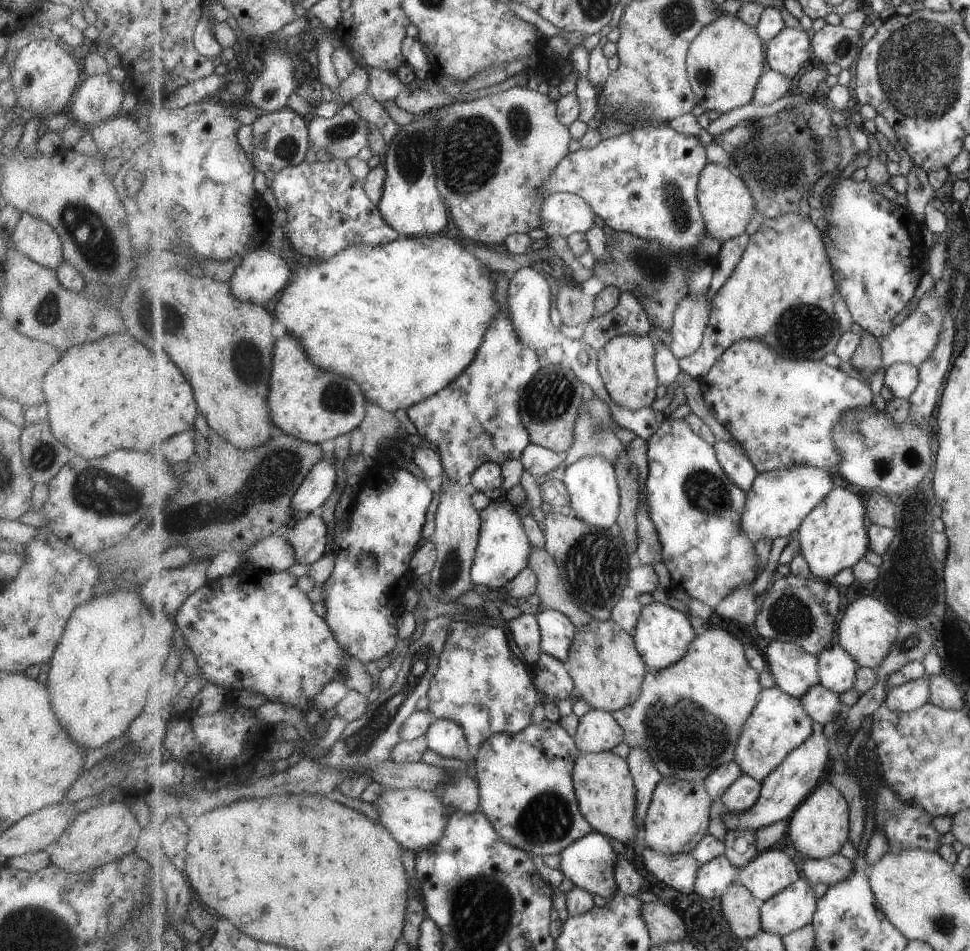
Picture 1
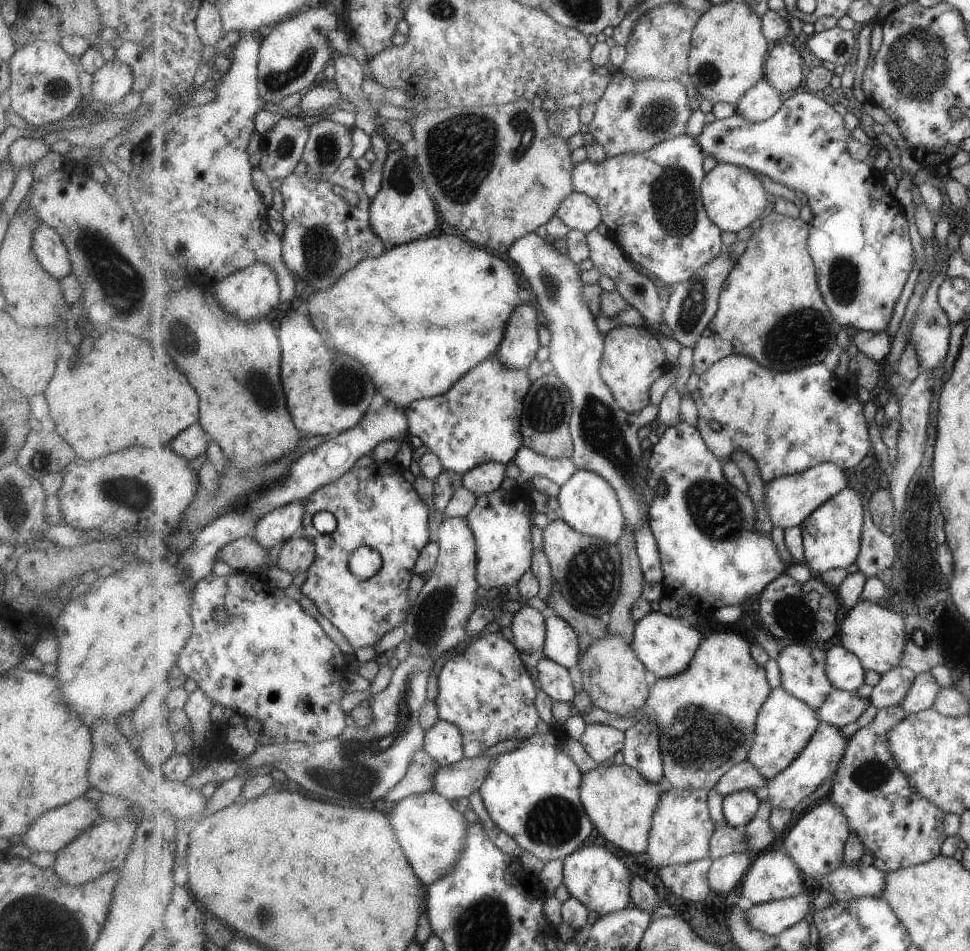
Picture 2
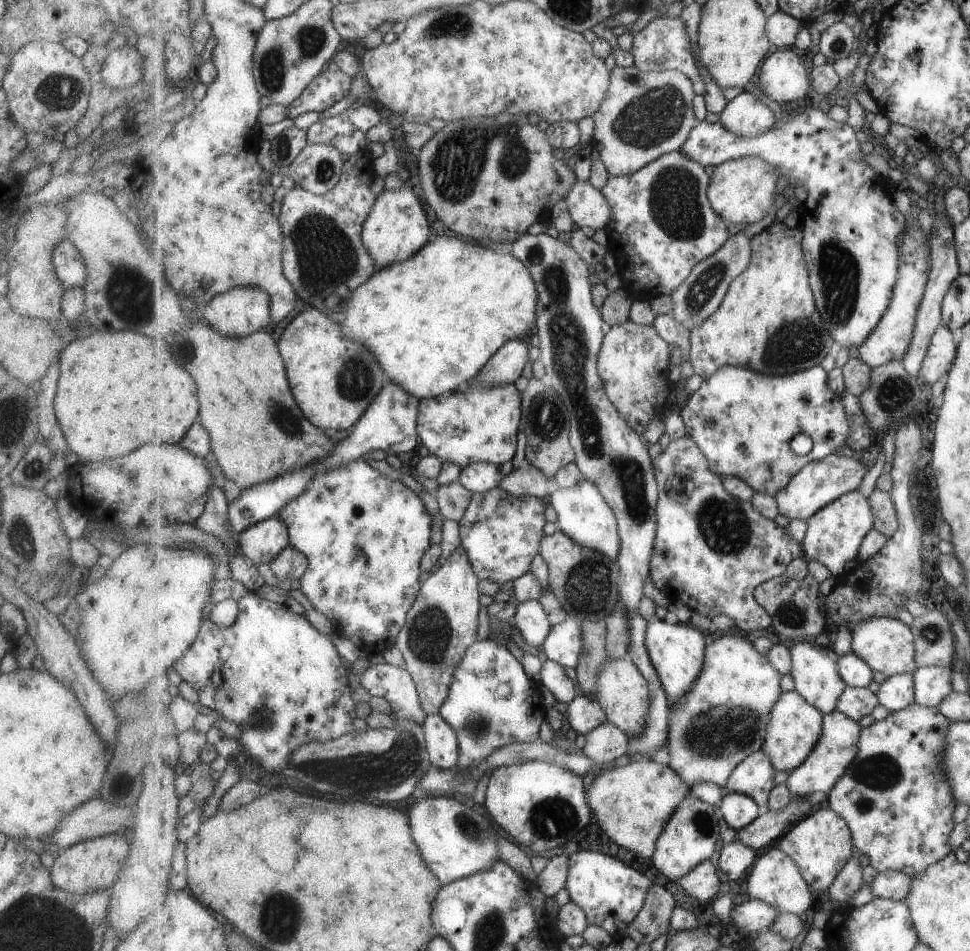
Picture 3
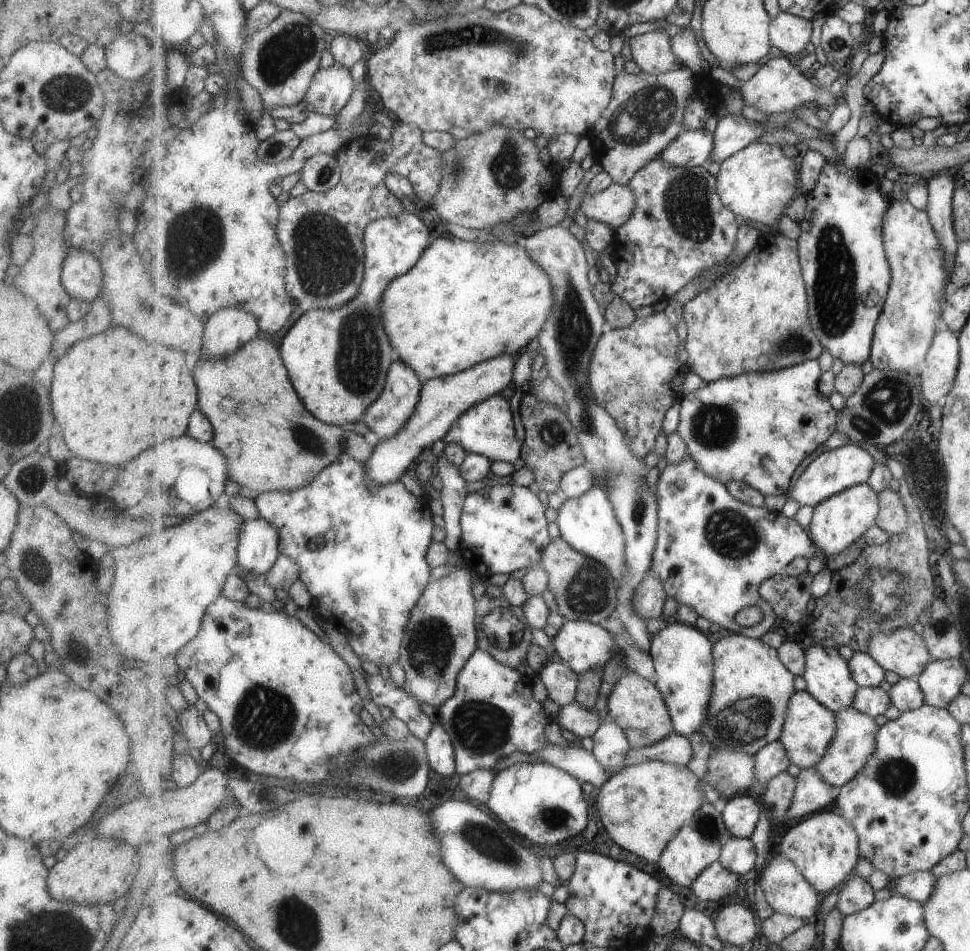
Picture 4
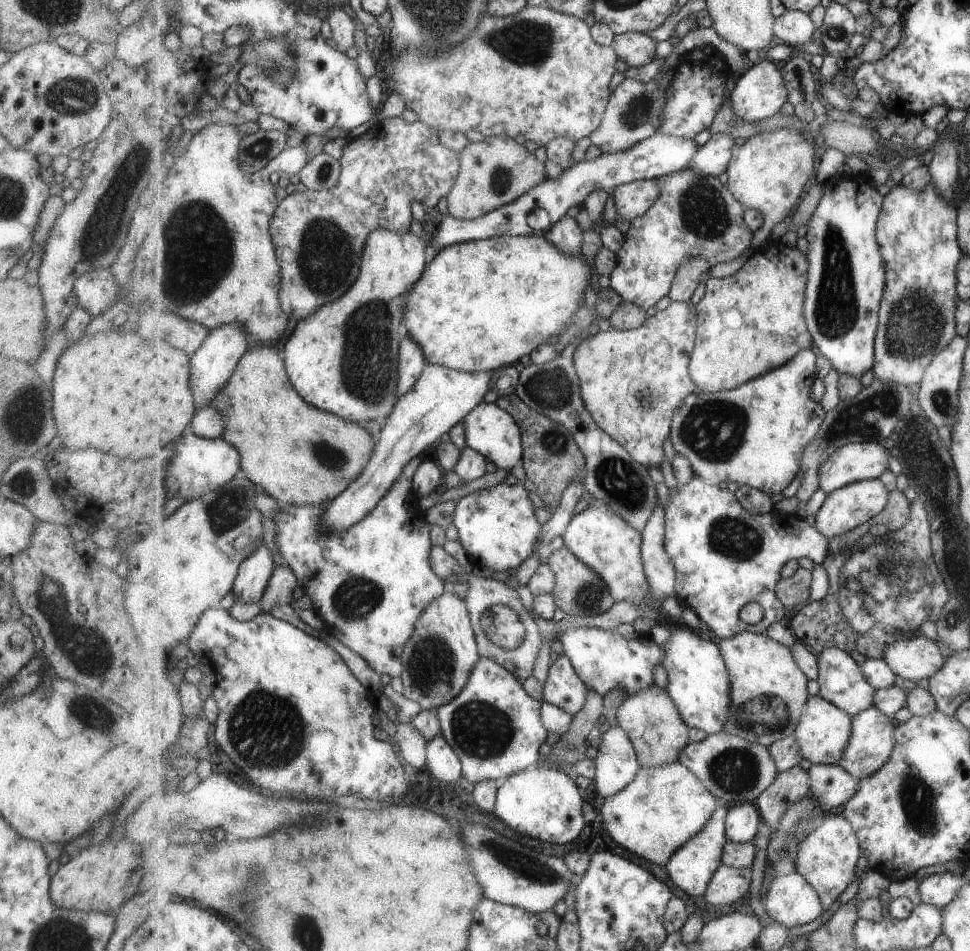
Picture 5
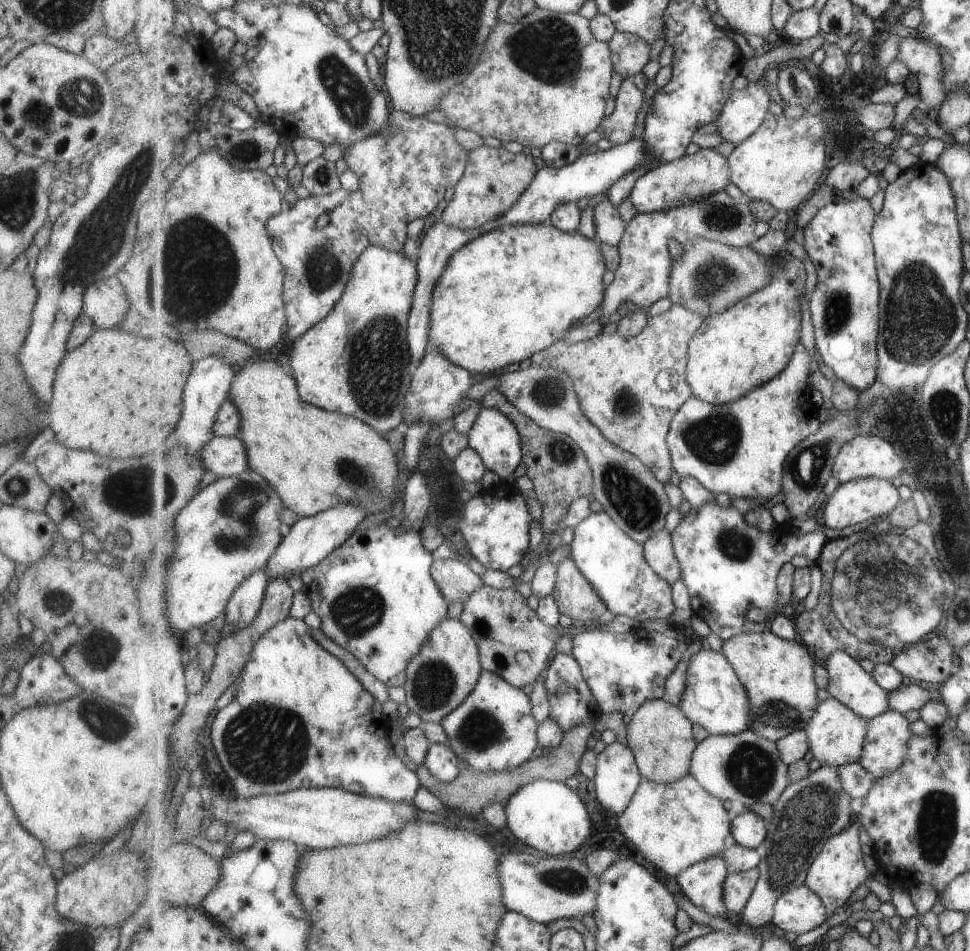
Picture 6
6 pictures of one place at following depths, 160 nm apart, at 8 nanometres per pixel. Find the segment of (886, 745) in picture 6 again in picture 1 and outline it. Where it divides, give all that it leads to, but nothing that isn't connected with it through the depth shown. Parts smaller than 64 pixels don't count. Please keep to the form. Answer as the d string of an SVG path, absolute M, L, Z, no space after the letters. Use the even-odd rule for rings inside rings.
M813 722L812 736L799 745L763 782L758 801L745 812L733 813L724 809L725 824L728 829L747 826L754 832L767 825L788 819L796 812L797 807L821 784L828 766L831 764L831 748L825 736L825 725Z

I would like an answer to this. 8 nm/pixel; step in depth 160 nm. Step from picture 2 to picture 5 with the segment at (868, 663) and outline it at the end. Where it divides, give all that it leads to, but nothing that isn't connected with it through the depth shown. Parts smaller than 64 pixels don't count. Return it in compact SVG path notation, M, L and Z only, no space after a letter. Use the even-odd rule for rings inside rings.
M919 634L896 640L893 644L886 646L885 660L900 677L916 681L923 680L923 678L930 679L934 674L937 674L948 661L948 658L943 656L943 652L941 652L937 641Z

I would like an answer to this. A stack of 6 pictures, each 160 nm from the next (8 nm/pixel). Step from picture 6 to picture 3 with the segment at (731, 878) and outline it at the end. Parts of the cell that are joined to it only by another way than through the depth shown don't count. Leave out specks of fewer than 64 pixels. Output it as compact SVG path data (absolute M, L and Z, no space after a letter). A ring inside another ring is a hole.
M709 859L675 882L683 887L689 895L700 901L711 900L728 888L721 882L715 864Z

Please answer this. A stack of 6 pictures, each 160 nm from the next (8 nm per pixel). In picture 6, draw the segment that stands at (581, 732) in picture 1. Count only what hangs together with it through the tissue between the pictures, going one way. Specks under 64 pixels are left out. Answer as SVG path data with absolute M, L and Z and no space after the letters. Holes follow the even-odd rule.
M616 739L600 753L594 790L599 802L609 812L617 816L624 813L642 779L636 756L630 746Z

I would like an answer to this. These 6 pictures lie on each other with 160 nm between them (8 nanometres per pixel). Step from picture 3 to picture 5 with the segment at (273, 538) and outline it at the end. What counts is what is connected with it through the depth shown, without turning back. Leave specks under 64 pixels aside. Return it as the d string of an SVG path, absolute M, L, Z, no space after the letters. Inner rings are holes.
M262 543L240 566L240 573L233 590L236 600L261 602L275 572L276 567L273 564L271 550Z

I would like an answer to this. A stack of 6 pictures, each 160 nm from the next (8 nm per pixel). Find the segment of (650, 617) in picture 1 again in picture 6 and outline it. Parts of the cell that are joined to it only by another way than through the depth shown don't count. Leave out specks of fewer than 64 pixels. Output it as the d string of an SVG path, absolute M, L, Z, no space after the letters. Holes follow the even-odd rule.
M705 648L691 658L687 688L680 706L695 725L704 726L711 735L736 735L752 725L752 706L748 690L722 652Z

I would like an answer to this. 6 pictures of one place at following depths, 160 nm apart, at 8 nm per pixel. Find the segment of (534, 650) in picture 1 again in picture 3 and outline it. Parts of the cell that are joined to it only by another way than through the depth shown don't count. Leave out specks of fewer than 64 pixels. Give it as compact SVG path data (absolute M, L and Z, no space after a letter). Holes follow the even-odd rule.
M539 599L519 603L514 622L524 640L535 647L544 644L553 627Z

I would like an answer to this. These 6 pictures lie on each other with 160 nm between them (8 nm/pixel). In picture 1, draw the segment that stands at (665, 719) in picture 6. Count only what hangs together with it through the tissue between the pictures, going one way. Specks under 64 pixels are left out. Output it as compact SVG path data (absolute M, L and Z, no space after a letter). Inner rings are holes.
M612 618L606 621L593 619L591 623L579 629L567 663L580 696L592 708L614 714L638 701L646 674L649 672L648 664L637 648L634 635L623 630Z

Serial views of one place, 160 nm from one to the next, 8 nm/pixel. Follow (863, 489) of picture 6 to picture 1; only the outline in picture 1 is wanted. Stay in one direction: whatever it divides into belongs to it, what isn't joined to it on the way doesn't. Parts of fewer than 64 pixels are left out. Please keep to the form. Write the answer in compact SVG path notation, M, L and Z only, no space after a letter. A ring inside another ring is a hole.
M836 487L817 505L798 529L801 553L810 564L814 578L833 579L843 568L855 566L869 552L869 521L866 498L854 490Z

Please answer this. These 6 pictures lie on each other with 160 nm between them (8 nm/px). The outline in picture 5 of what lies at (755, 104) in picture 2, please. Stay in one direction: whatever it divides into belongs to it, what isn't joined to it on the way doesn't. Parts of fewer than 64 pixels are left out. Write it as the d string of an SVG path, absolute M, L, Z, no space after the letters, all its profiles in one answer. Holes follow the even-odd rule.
M725 133L712 134L709 141L701 146L696 156L687 168L695 169L704 175L712 177L723 174L728 169L735 142L731 135Z

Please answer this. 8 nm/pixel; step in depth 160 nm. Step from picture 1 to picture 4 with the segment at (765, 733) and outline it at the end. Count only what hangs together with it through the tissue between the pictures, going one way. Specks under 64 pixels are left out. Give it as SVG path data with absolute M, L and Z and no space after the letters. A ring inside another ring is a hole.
M808 690L797 691L789 703L784 733L779 738L793 764L801 769L816 767L827 754L837 734L836 712L817 700Z

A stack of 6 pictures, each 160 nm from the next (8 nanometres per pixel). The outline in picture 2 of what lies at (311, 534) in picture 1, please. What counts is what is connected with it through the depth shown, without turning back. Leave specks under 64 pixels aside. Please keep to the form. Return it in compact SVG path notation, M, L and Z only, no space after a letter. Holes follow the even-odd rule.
M300 534L283 544L277 567L290 572L291 575L307 573L316 561L316 548Z

